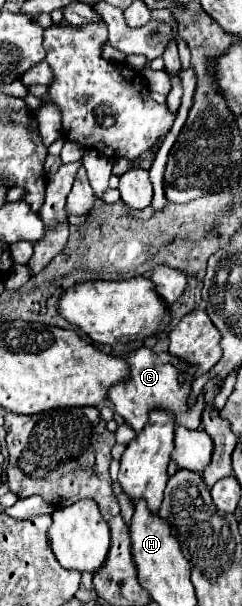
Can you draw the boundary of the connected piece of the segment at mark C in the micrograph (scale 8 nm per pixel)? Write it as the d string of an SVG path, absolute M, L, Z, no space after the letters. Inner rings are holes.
M137 348L133 352L129 352L127 356L127 364L129 364L129 378L111 386L107 390L107 400L111 400L113 410L135 430L139 432L145 422L147 422L147 414L149 410L161 408L161 410L169 410L171 414L179 414L189 410L187 406L187 396L191 392L191 378L193 378L193 366L173 358L169 352L161 352L157 354L151 348ZM185 370L187 372L187 382L181 386L179 384L179 372Z

